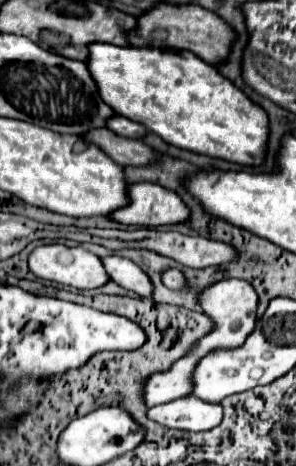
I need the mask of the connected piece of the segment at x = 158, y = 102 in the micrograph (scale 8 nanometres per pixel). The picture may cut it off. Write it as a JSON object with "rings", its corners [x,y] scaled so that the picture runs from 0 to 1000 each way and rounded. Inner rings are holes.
{"rings":[[[361,94],[307,99],[307,133],[294,133],[307,163],[334,176],[334,202],[402,245],[449,262],[497,270],[537,288],[557,305],[645,322],[686,335],[767,343],[807,356],[882,356],[902,330],[909,305],[909,249],[875,223],[841,215],[774,167],[760,167],[726,142],[686,133],[645,112],[564,112],[564,107],[470,107],[402,103]]]}

